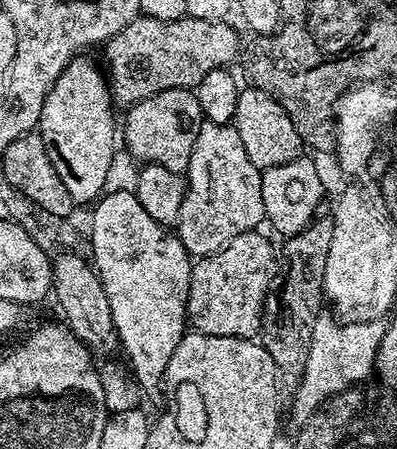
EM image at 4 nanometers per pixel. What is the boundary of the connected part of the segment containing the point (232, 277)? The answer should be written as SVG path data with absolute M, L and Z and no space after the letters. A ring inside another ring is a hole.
M252 231L237 235L237 239L222 249L209 257L200 257L192 264L187 320L194 332L248 339L258 334L263 323L263 302L272 292L277 277L276 246L274 249L261 234Z

